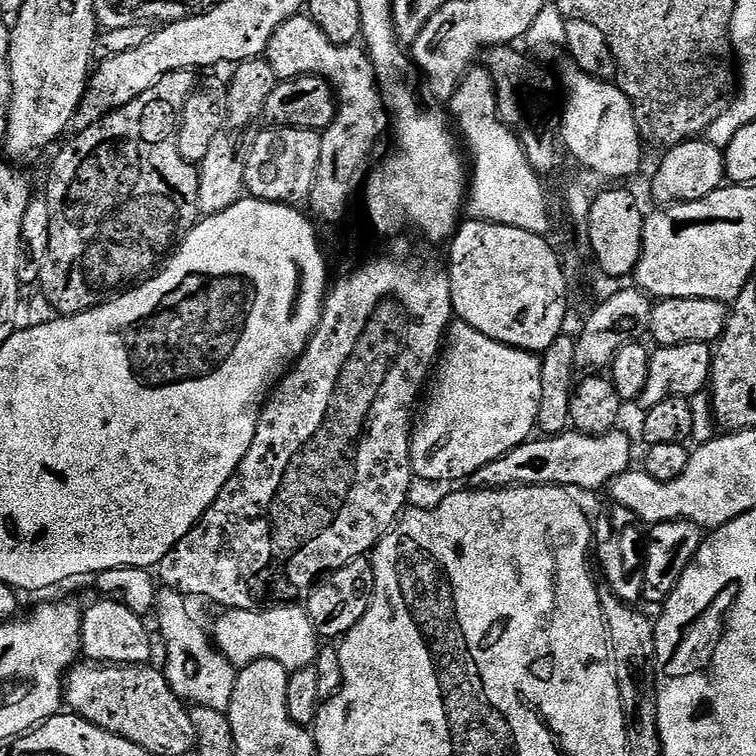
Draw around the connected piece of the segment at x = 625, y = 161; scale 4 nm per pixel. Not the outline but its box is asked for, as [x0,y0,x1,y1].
[558,64,645,182]

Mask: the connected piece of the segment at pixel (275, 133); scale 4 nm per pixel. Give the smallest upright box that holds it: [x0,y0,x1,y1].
[244,127,320,205]

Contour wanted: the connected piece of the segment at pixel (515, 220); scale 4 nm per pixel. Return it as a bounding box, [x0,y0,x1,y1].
[450,66,552,234]

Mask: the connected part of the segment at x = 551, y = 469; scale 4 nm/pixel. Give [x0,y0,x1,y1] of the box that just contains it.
[470,430,633,492]

